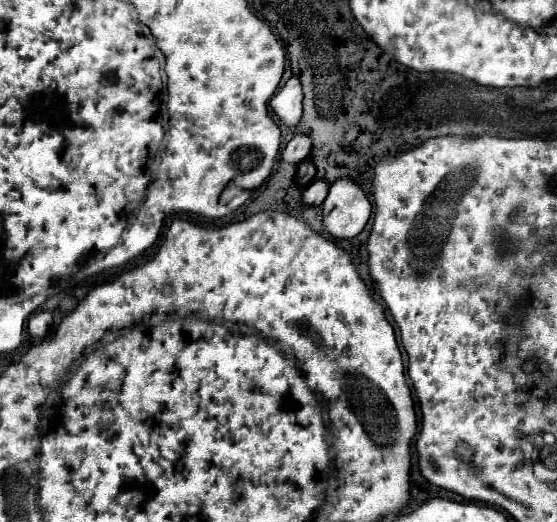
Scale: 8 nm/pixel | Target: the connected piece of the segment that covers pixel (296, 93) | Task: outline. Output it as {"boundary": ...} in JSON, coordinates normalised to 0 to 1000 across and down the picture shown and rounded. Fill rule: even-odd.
{"boundary":[[[531,144],[485,190],[492,220],[517,243],[531,243],[542,224],[542,163]]]}

